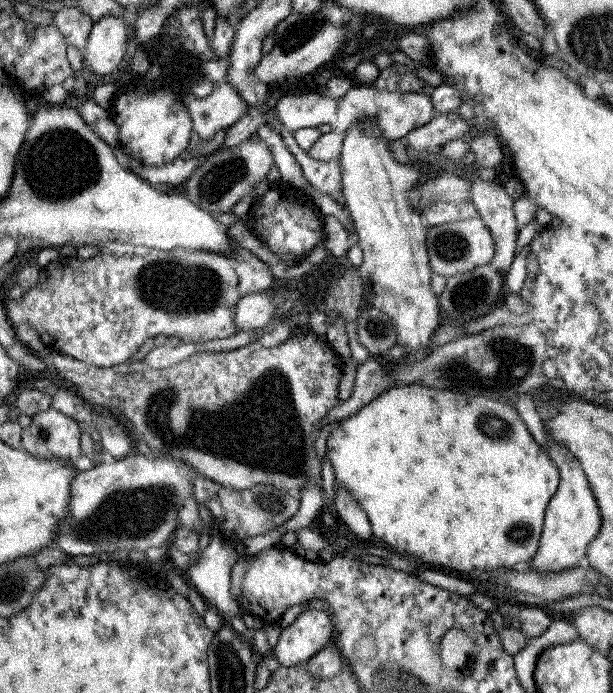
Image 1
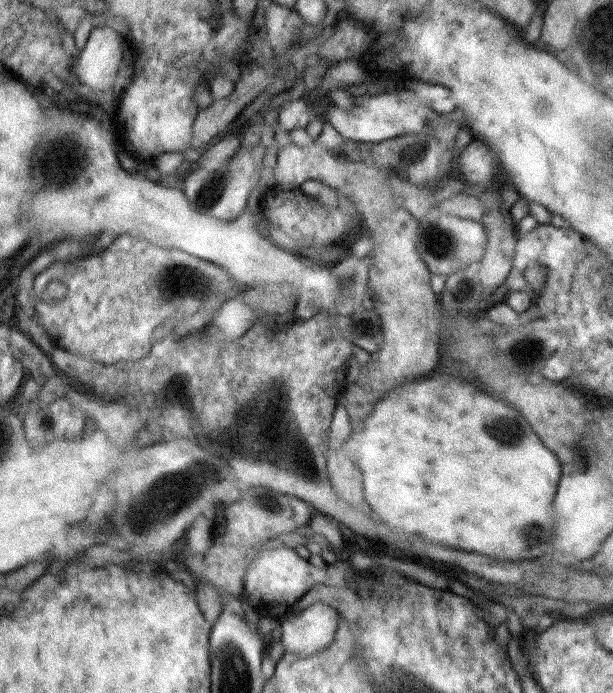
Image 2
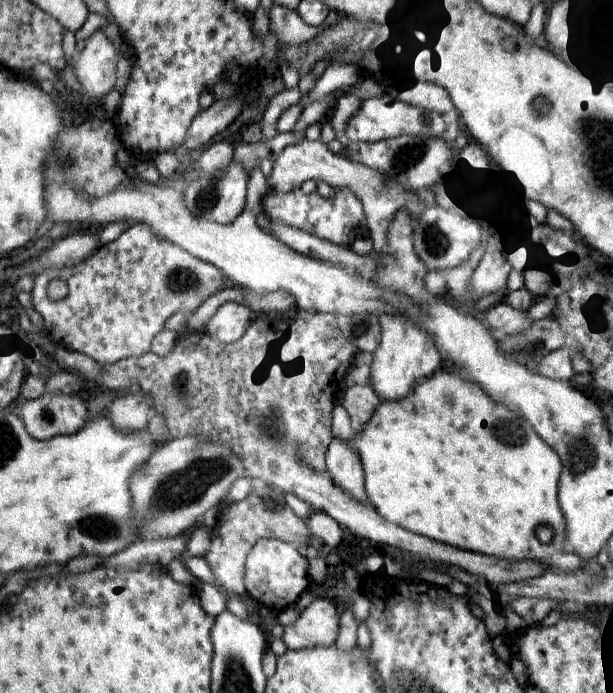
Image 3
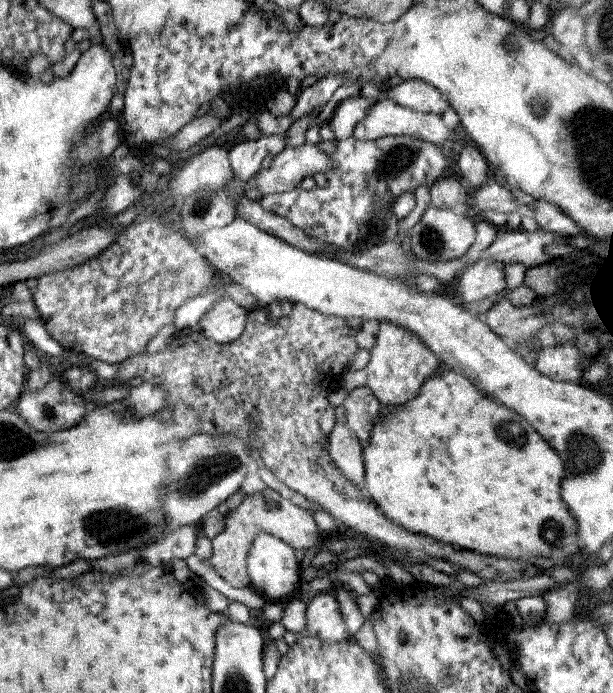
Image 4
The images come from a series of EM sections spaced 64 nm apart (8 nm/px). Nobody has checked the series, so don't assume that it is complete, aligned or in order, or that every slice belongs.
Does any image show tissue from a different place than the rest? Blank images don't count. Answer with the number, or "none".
none

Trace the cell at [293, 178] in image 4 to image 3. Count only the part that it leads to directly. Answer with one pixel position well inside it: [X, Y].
[313, 161]

